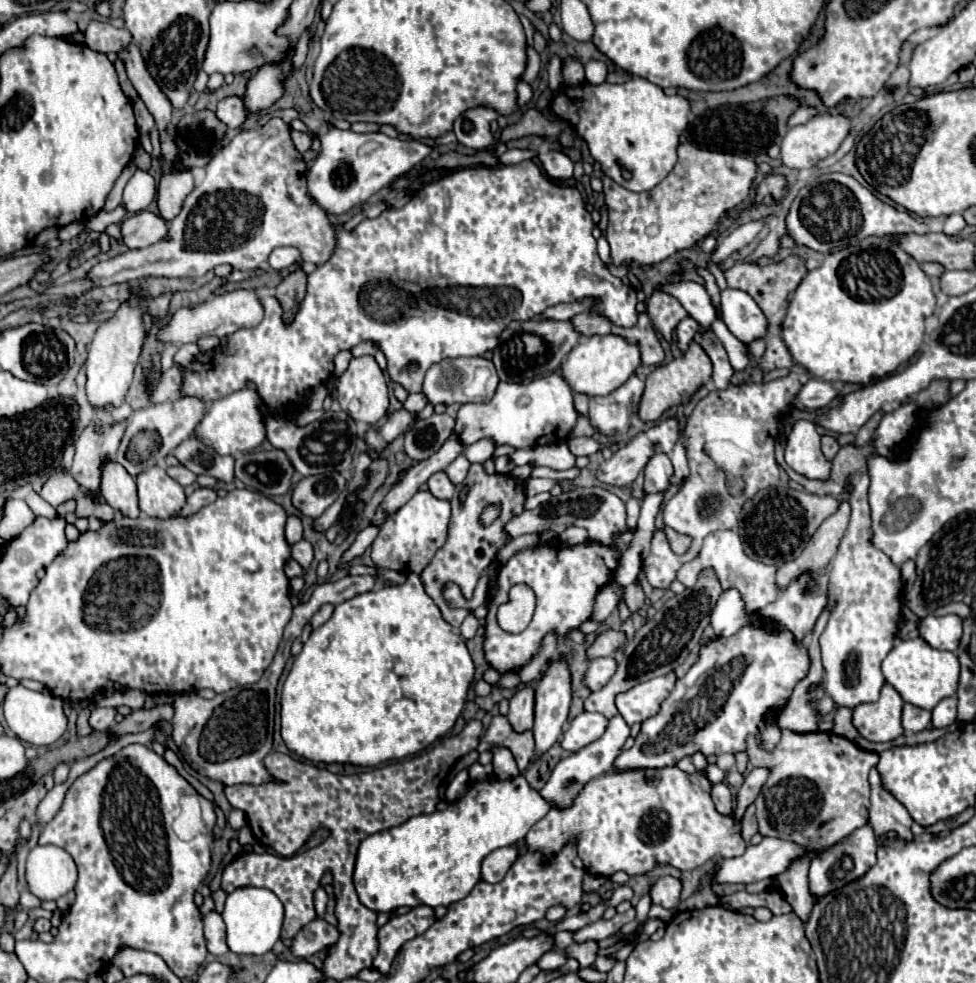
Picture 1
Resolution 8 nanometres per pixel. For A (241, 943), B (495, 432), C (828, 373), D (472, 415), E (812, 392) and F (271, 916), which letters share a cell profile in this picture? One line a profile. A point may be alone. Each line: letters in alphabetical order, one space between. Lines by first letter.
A F
B D
C
E

